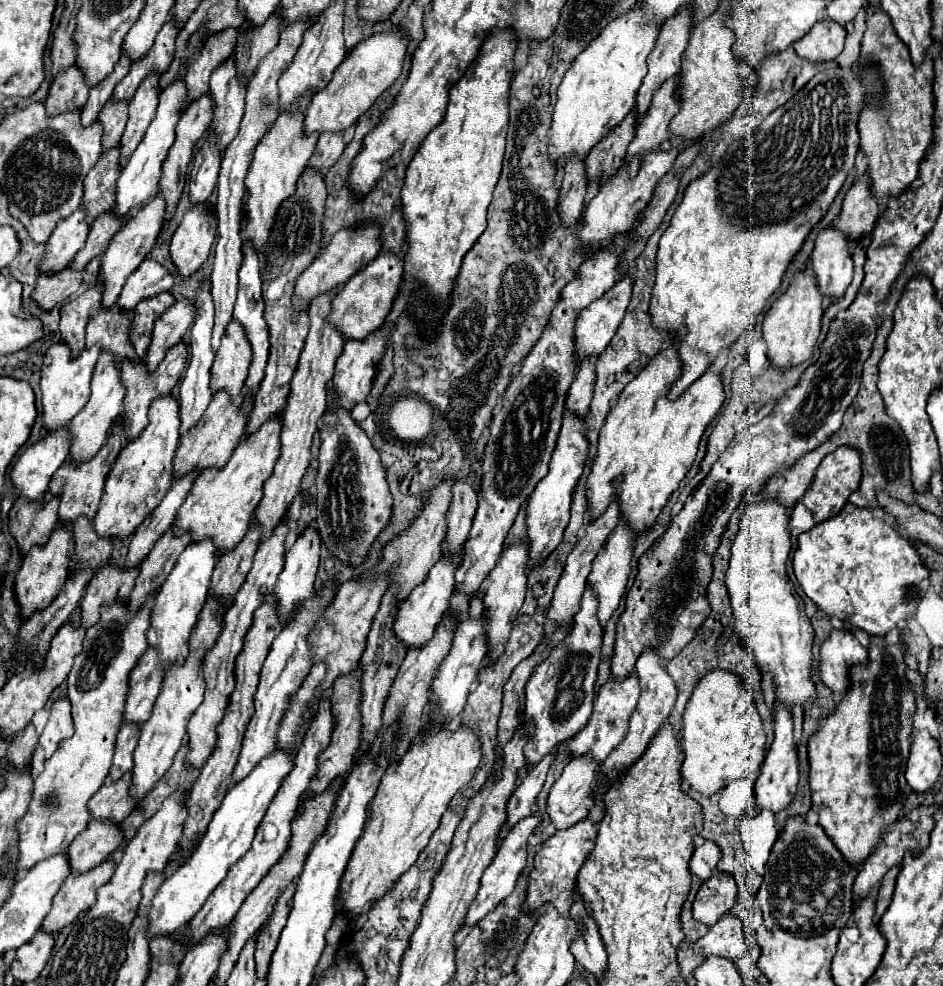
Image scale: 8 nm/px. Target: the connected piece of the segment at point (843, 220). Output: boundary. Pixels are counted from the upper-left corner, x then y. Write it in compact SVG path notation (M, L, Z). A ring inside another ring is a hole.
M862 174L848 190L842 212L834 226L842 230L850 240L860 240L870 234L878 220L878 202L870 190L870 176Z

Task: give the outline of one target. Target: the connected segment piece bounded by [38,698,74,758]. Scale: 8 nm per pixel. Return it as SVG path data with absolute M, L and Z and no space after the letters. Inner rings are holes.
M60 698L52 704L52 710L50 710L50 720L40 736L40 746L44 748L46 752L46 758L50 758L62 740L70 738L74 734L74 728L72 728L72 712L70 712L70 702L68 698Z

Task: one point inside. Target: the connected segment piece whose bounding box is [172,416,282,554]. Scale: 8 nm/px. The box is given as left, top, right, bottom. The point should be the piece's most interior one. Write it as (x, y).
(220, 505)

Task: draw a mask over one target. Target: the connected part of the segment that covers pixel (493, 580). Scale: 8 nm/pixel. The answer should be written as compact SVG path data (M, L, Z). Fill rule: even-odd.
M526 540L518 542L510 548L506 548L496 564L496 568L490 572L488 576L488 588L486 594L482 598L484 604L484 630L486 630L486 646L488 646L488 664L494 664L506 648L506 640L510 638L510 630L512 630L512 622L518 614L518 610L522 608L524 602L524 594L526 594Z

